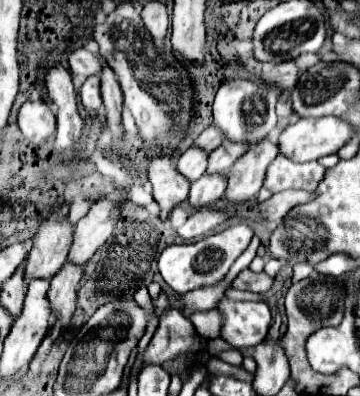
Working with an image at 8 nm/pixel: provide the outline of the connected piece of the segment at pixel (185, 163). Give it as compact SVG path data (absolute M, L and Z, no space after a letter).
M190 147L184 155L180 155L176 169L180 175L184 175L192 183L204 175L206 165L208 165L208 153L204 153L202 149Z

